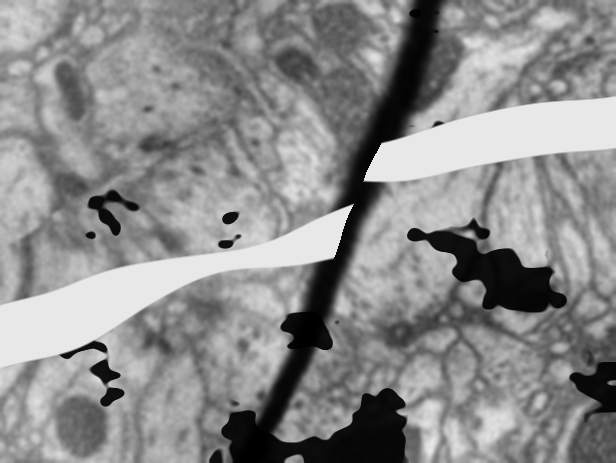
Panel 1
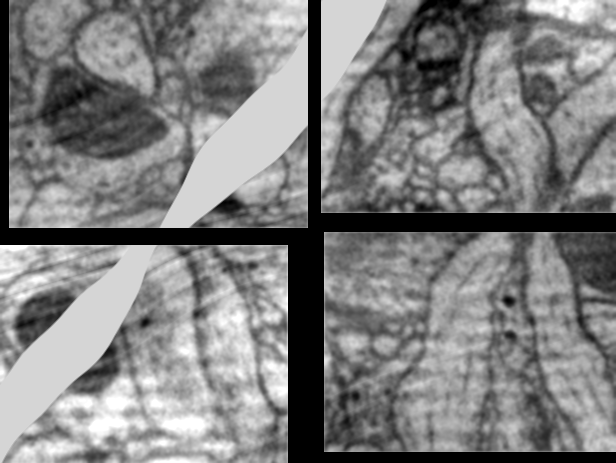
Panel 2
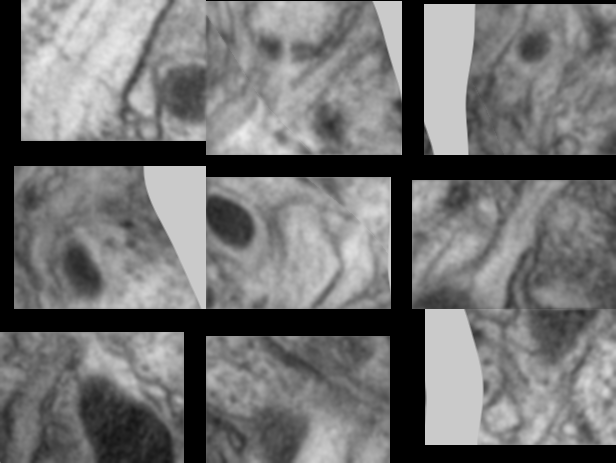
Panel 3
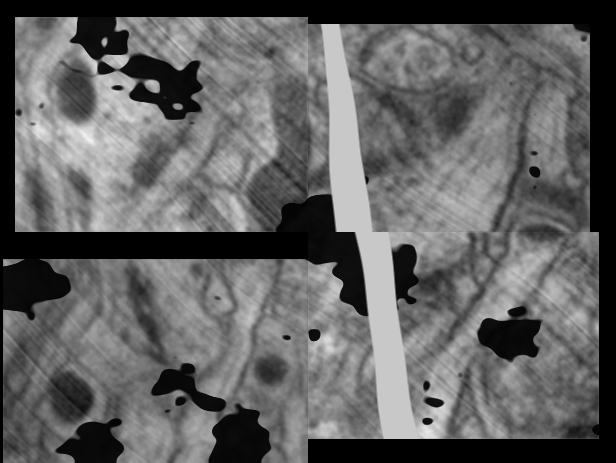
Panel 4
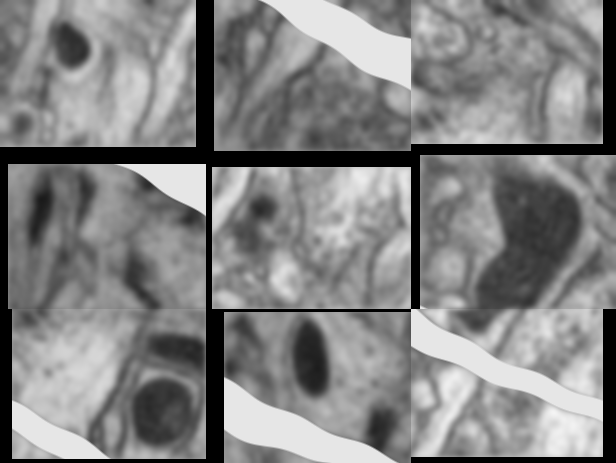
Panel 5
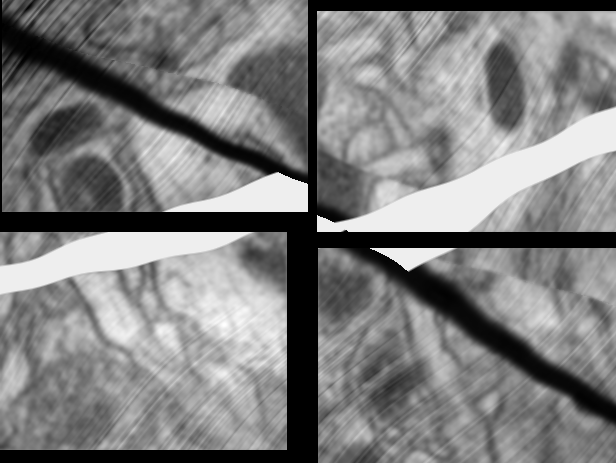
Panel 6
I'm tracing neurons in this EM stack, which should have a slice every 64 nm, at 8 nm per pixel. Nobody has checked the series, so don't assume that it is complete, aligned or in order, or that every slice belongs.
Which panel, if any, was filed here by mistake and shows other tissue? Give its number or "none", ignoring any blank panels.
2

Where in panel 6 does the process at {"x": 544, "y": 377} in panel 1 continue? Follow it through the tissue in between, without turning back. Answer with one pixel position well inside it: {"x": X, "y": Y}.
{"x": 17, "y": 372}

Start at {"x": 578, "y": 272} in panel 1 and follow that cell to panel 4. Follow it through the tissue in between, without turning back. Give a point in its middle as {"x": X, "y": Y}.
{"x": 589, "y": 237}

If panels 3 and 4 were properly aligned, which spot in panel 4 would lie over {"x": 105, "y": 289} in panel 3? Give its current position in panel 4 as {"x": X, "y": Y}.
{"x": 95, "y": 110}

